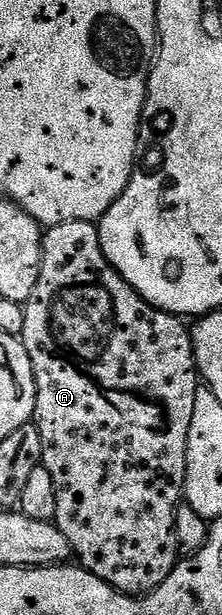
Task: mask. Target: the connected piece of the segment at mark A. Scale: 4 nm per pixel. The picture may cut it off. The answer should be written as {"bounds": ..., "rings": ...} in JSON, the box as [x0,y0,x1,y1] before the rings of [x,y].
{"bounds":[20,219,200,595],"rings":[[[88,219],[61,223],[43,234],[42,268],[36,281],[36,289],[32,289],[24,306],[24,329],[20,338],[32,361],[36,381],[36,405],[32,422],[38,428],[42,442],[41,466],[46,467],[48,473],[52,473],[54,482],[56,513],[53,522],[57,523],[60,533],[68,537],[71,552],[76,559],[78,555],[77,562],[96,577],[100,577],[100,581],[112,585],[125,595],[148,595],[172,573],[180,558],[174,511],[184,499],[188,429],[192,425],[196,393],[200,390],[200,376],[194,360],[194,346],[190,340],[191,328],[185,327],[182,324],[185,322],[179,316],[156,310],[131,289],[128,281],[124,281],[124,277],[120,277],[118,270],[104,257],[98,228]]]}

